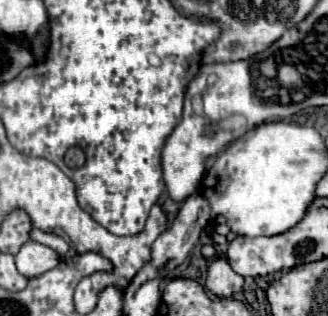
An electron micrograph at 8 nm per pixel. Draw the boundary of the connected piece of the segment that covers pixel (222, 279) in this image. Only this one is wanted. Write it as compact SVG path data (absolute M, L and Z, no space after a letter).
M216 258L210 264L206 288L212 294L216 294L220 298L230 298L242 290L242 284L244 284L244 278L240 274L236 274L224 258Z

